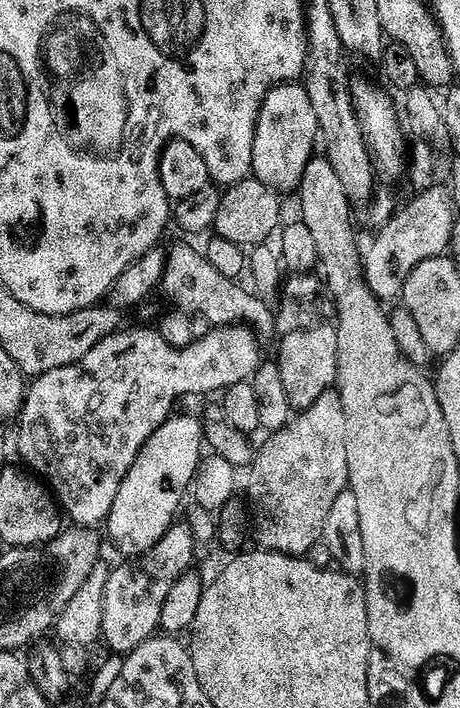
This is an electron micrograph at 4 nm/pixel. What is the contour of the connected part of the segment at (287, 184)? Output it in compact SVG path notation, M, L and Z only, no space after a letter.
M299 83L281 84L260 105L252 147L252 176L261 180L271 191L295 193L306 166L314 159L315 148L316 124L310 110L310 100Z

